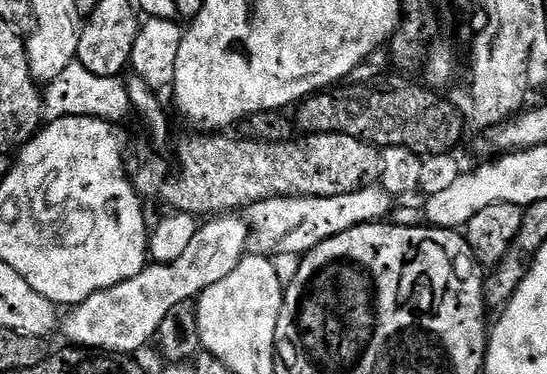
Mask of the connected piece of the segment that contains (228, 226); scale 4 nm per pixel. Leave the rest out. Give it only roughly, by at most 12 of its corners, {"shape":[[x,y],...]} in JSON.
{"shape":[[236,215],[208,219],[181,258],[90,295],[71,344],[136,355],[162,319],[246,256]]}

